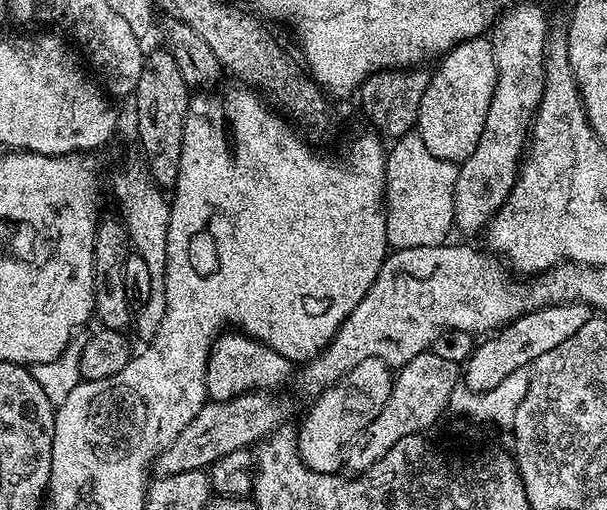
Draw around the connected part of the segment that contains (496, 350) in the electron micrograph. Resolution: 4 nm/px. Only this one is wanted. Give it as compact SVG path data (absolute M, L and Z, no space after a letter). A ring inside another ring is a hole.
M550 303L548 307L540 307L512 319L474 346L473 355L463 364L463 382L471 391L488 393L501 380L524 372L543 353L551 353L555 345L563 345L567 337L579 333L579 329L587 325L590 317L591 309L585 303Z

